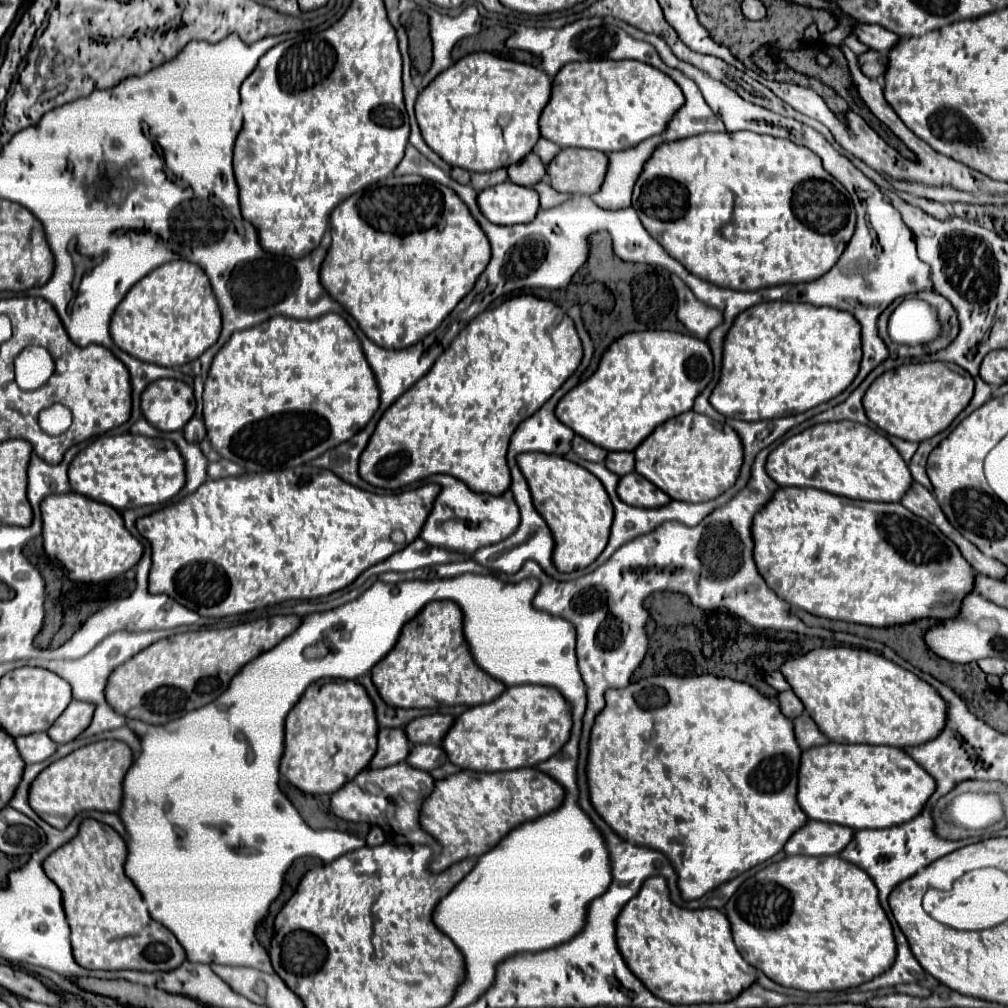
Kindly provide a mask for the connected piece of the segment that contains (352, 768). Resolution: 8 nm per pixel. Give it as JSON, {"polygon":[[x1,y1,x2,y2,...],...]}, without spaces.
{"polygon":[[318,680,286,718,280,774,308,794,332,794,370,766,376,746,376,708,366,688,356,680]]}

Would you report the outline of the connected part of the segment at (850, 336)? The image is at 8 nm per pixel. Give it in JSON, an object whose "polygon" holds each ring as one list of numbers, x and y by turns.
{"polygon":[[762,302,742,312,724,340,722,378,710,404,726,418,756,422,794,416,842,394,858,376,862,330,858,320,830,306]]}

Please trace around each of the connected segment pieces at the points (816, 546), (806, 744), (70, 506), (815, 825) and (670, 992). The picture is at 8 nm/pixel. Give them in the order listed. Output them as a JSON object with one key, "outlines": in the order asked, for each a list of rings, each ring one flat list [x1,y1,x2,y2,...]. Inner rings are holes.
{"outlines":[[[778,488,770,504,760,510,760,514,754,518,754,560,764,576,766,584,788,604,794,608,806,610,814,616,824,616,830,620,844,620,844,622,856,622,866,626,896,626,896,624,910,624,914,620,950,620,958,616,960,602,974,590,974,576,976,572,970,568,966,558,962,556,960,548,954,546,950,538,946,538,934,524,930,524,924,518,914,516,908,508,902,504,874,504,874,502,860,502,860,500,846,500,840,496,830,496,828,492,818,492,814,488]],[[802,714,802,716,798,716,792,722,794,722,794,732,796,732,796,738,798,738,798,744,802,746,802,750,808,750,812,746,824,746,824,744,830,742,820,732,820,728,816,726,816,722,808,714]],[[78,492,52,494,42,500,42,536,50,560,56,561,71,581,84,584,114,580,134,568,144,554,144,546,124,528,118,510]],[[812,822,800,828,784,846,786,854,804,854,804,856,830,856,840,854,854,838,854,830,840,824]],[[652,876,648,878,640,892,622,908,616,920,616,936,618,948,624,956,628,968,644,982,644,986,654,992,654,996,670,1002,670,1004,712,1004,712,1002,730,1002,740,996,742,990,750,988,756,982,758,970,748,964,738,948,732,942,730,920,722,910,702,908,702,910,686,910,676,906,670,900,670,890,666,878]]]}

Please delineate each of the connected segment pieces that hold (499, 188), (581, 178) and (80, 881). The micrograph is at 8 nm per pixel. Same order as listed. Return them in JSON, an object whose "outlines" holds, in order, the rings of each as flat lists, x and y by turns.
{"outlines":[[[502,182,482,190,478,194,478,204,490,222,510,226,534,220,540,210,540,196,534,188]],[[566,148,548,166,548,178,558,192,590,196,604,184,608,164,604,152]],[[86,818,80,826,80,832,74,840,58,848,46,862,46,874,58,884,62,890,64,912,72,930,72,950,74,958,80,966,88,970,174,970,186,960,186,950,176,940,176,936,164,928,160,922,152,920,134,882,128,880,124,872,124,864,128,858,128,846,124,838,108,824,98,822,94,818]]]}

